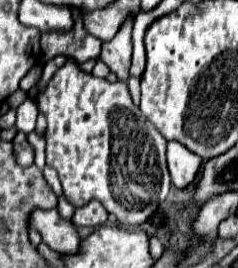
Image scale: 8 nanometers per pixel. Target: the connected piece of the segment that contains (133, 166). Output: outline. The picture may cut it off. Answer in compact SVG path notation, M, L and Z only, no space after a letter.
M66 61L64 67L56 71L46 91L38 95L38 109L46 115L46 165L56 169L64 187L66 199L84 207L88 201L98 199L104 209L122 225L144 223L158 205L166 199L170 191L170 173L166 167L166 139L154 129L154 125L142 115L142 111L132 103L128 87L120 81L108 83L90 73L80 71L74 61Z

